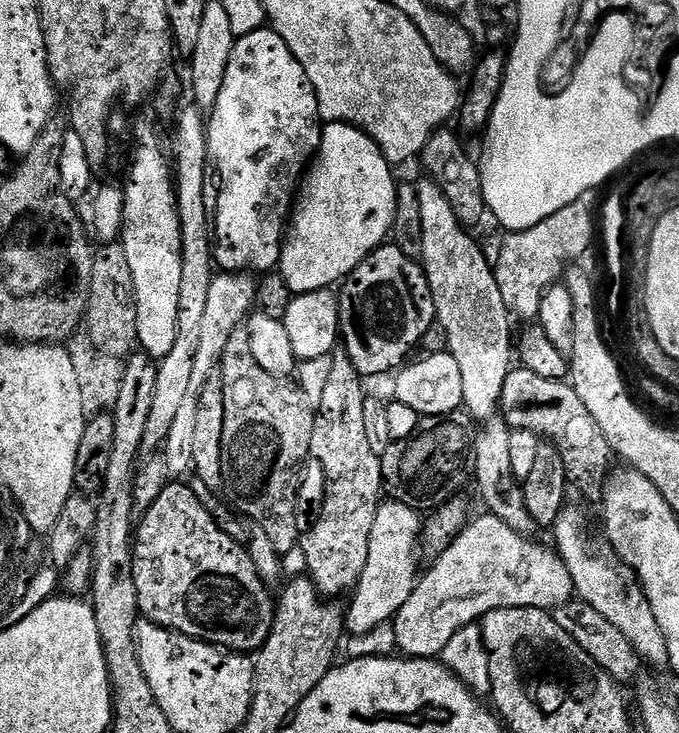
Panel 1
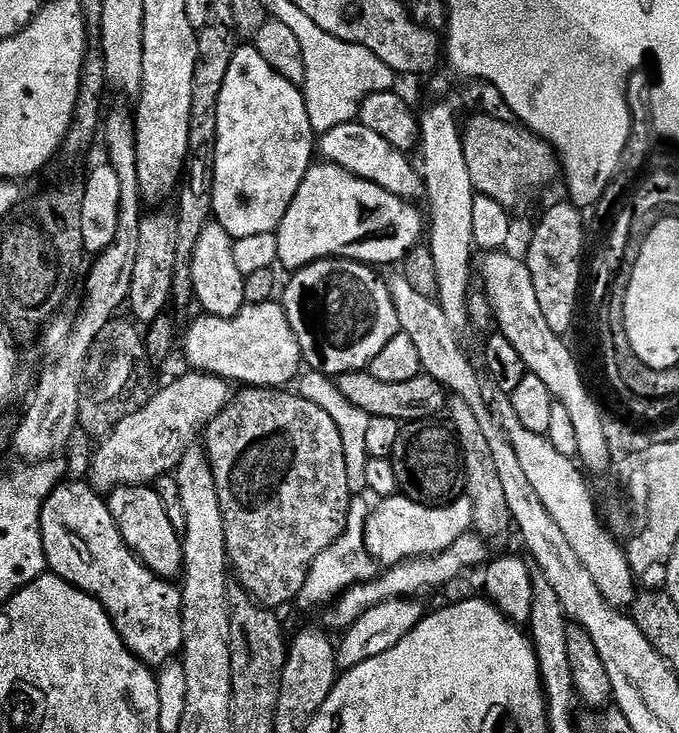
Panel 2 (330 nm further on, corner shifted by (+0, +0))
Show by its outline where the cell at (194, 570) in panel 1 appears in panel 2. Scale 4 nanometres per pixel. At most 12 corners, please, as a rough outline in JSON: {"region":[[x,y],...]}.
{"region":[[123,484],[108,508],[129,550],[163,580],[184,570],[166,500]]}

